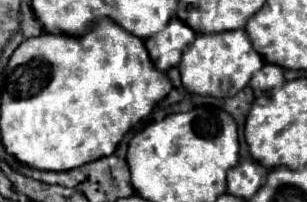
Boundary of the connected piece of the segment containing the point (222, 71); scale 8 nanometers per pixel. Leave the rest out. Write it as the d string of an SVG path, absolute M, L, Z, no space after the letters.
M244 29L198 35L188 49L182 53L182 61L178 65L182 75L182 85L188 93L210 95L210 97L234 97L242 91L252 75L264 67L264 59L252 49L252 43Z

